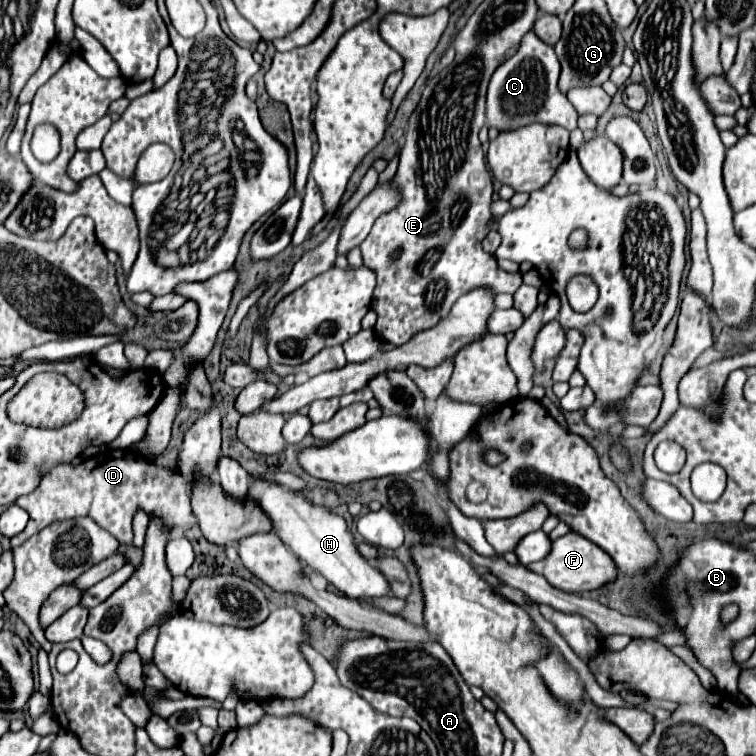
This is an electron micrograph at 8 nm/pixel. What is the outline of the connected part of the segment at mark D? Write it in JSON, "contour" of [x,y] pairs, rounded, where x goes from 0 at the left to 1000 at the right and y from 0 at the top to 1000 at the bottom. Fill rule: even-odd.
{"contour":[[[139,595],[139,601],[110,608],[102,619],[81,614],[54,635],[46,651],[28,656],[20,667],[36,675],[38,693],[28,706],[15,712],[15,725],[22,725],[67,690],[104,683],[126,688],[134,698],[147,704],[157,720],[176,720],[176,683],[181,675],[189,675],[194,683],[210,683],[216,696],[226,704],[258,693],[247,635],[231,627],[229,619],[208,616],[205,608],[197,611],[194,603],[176,601],[173,595]]]}

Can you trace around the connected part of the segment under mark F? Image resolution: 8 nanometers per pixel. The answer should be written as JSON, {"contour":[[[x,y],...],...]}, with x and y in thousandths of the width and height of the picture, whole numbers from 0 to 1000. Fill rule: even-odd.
{"contour":[[[750,704],[747,709],[731,714],[729,730],[724,733],[724,738],[718,738],[716,743],[705,743],[697,751],[708,759],[721,762],[729,775],[742,778],[747,783],[761,783],[761,786],[787,780],[787,778],[808,770],[816,762],[816,754],[813,754],[808,735],[800,728],[795,728],[790,720],[784,720],[782,714],[776,714],[774,709],[769,709],[763,704]]]}

